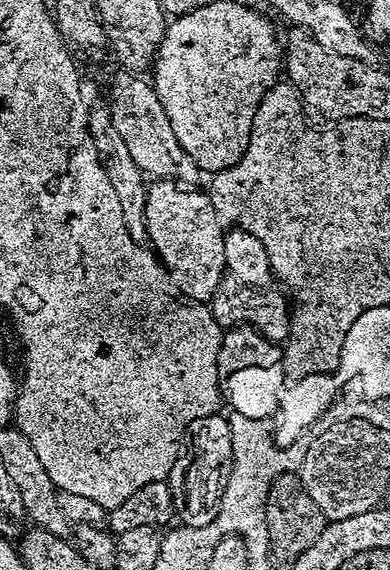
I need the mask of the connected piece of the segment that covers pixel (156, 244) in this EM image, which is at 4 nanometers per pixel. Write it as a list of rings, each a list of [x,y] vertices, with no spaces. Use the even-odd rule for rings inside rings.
[[[170,178],[155,180],[146,185],[147,201],[143,207],[142,231],[147,231],[146,243],[150,245],[156,256],[159,257],[168,274],[171,283],[175,285],[176,293],[191,302],[210,301],[218,283],[225,275],[227,263],[225,262],[225,235],[224,225],[215,213],[215,207],[210,195],[206,191],[190,192],[187,186]]]

